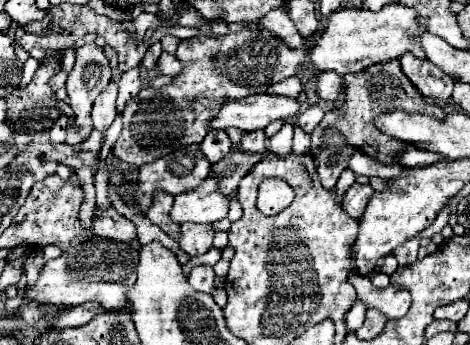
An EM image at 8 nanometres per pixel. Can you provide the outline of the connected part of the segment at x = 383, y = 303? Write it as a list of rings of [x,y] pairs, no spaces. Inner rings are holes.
[[[352,274],[350,284],[356,288],[358,298],[366,302],[370,308],[378,308],[388,318],[400,318],[410,308],[410,292],[406,288],[390,284],[388,288],[372,286],[370,278]]]

